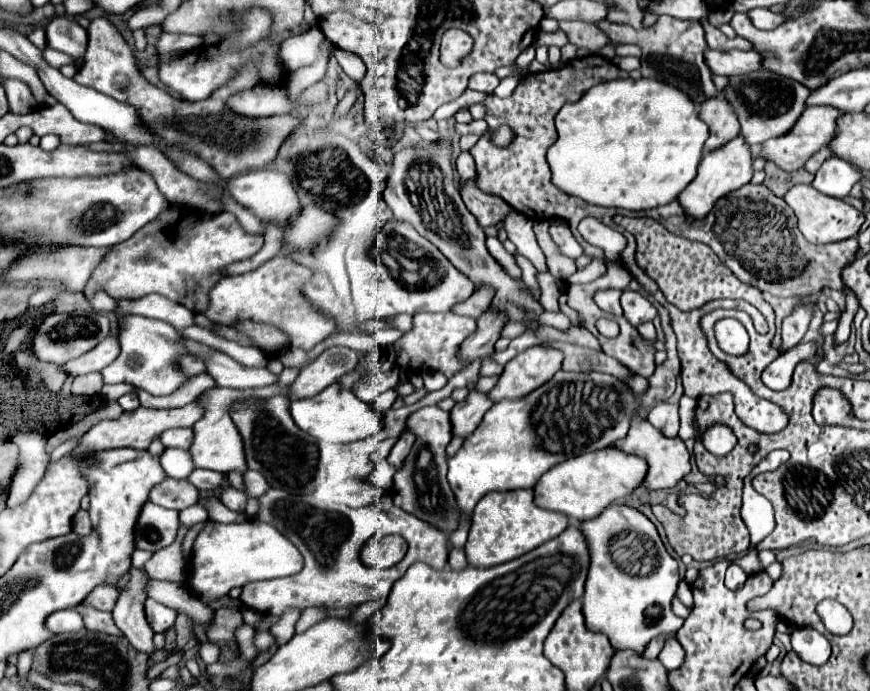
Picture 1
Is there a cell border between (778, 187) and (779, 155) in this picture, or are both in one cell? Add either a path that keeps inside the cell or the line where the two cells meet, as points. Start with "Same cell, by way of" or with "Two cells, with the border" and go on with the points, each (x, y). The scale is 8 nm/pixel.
Two cells, with the border (766, 163), (772, 162), (785, 172), (794, 172), (803, 168)

